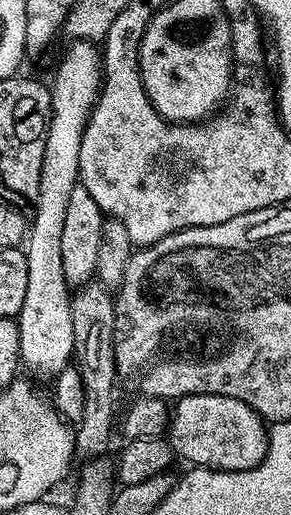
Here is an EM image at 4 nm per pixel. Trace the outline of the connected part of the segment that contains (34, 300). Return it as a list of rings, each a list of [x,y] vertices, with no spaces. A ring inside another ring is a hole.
[[[76,41],[70,42],[71,46],[63,53],[63,58],[59,61],[59,66],[55,69],[55,82],[50,82],[51,91],[51,122],[47,125],[47,138],[45,139],[45,155],[41,159],[41,179],[39,187],[35,190],[35,199],[33,202],[33,210],[35,209],[35,218],[32,216],[29,221],[29,228],[25,238],[25,252],[27,254],[27,262],[29,263],[29,288],[25,291],[25,303],[21,303],[21,311],[18,315],[19,334],[21,335],[21,351],[19,352],[19,360],[24,366],[27,365],[39,377],[54,378],[72,360],[75,348],[73,347],[73,315],[71,314],[71,295],[72,290],[65,279],[65,271],[61,267],[61,231],[65,228],[65,211],[69,207],[69,195],[73,195],[75,186],[79,184],[79,156],[81,155],[81,139],[83,132],[87,126],[87,120],[91,117],[91,108],[95,105],[95,98],[99,96],[101,88],[101,53],[92,42]]]

